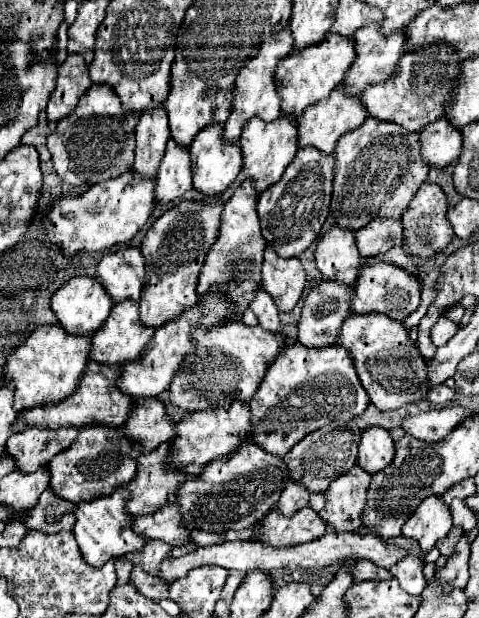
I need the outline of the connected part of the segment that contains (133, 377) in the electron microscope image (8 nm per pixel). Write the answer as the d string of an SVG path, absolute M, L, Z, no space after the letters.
M210 295L210 299L206 299L206 303L202 303L202 307L198 307L198 303L194 303L194 307L190 307L190 311L182 311L182 315L178 315L178 319L172 319L170 323L158 327L154 337L146 345L142 357L138 359L138 363L124 365L122 377L118 379L120 391L126 395L132 395L134 399L156 397L162 391L166 391L170 381L178 373L178 367L182 367L182 359L186 355L190 355L190 351L194 351L194 331L198 331L198 329L212 331L214 327L226 325L226 323L222 323L222 315L230 315L230 311L236 311L236 309L238 307L230 307L230 303L226 303L226 299L218 299L218 295Z

